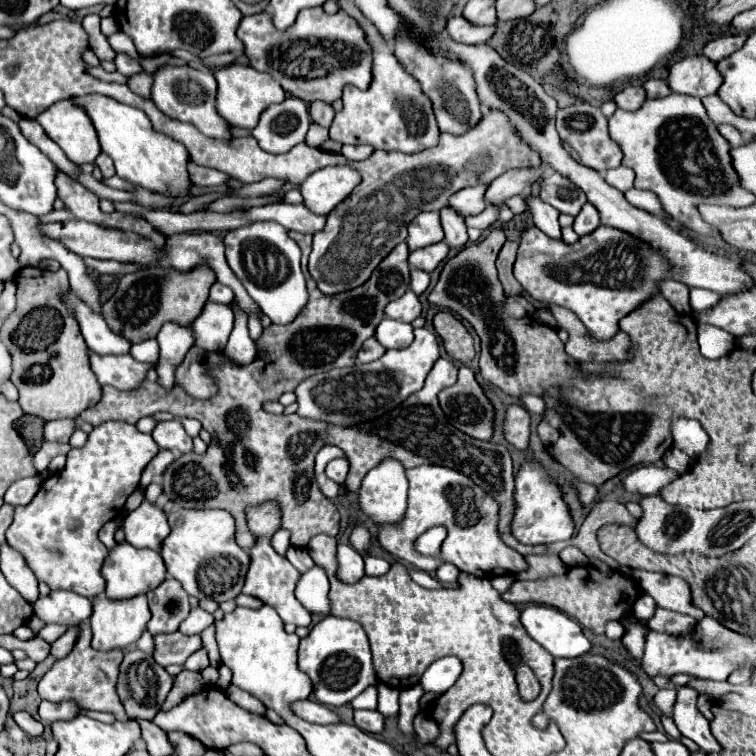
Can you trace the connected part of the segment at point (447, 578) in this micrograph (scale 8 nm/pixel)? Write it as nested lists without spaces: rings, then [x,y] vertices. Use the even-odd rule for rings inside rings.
[[[442,564],[438,570],[436,570],[436,578],[446,584],[446,582],[456,582],[460,570],[454,566],[454,564]]]

